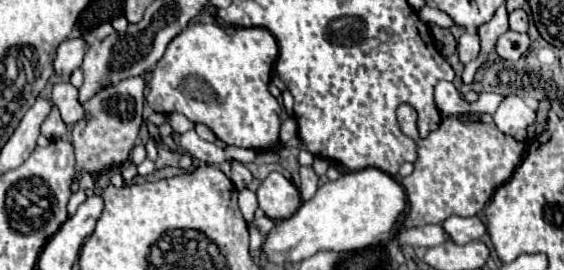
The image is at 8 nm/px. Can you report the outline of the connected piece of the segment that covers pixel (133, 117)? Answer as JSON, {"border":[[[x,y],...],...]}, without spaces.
{"border":[[[128,77],[112,87],[100,89],[92,99],[82,103],[84,119],[80,119],[72,129],[72,145],[76,149],[78,177],[74,179],[74,189],[78,189],[78,179],[84,171],[102,171],[110,165],[120,165],[130,159],[130,151],[138,137],[142,125],[142,105],[144,105],[144,87],[142,77]]]}

